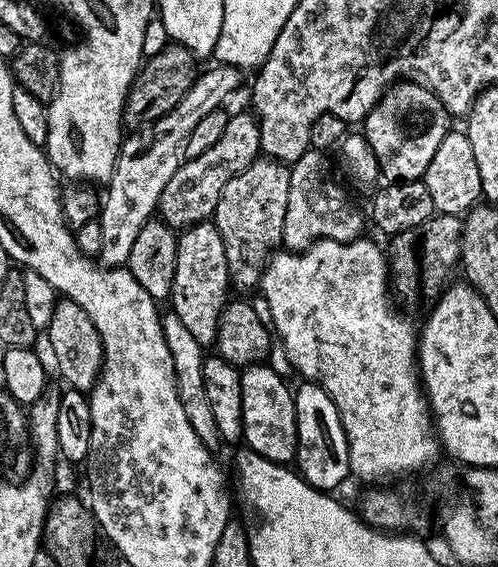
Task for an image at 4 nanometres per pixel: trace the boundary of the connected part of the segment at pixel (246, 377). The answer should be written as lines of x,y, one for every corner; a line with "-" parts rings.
262,362
260,364
254,364
242,371
241,373
241,385
243,386
243,430
245,431
245,435
243,437
244,443
247,447
252,450
252,452
257,452
263,458
267,458
271,462
275,462
276,464
288,465
290,461
296,457
297,454
297,415
295,414
295,406
293,405
293,397
294,393
289,392
289,388
285,385
285,380
280,376
279,373
276,372
273,368
268,368
268,363

